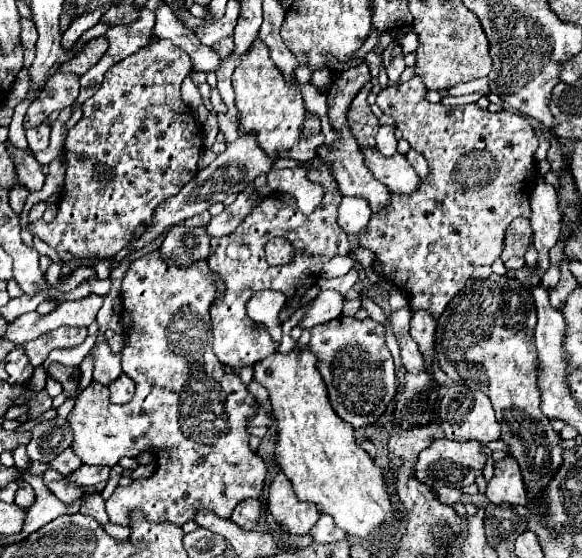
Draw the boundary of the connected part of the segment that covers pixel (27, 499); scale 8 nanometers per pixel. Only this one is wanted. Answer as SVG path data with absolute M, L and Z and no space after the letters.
M20 482L20 484L22 484L22 486L20 486L18 492L16 492L16 504L18 504L20 508L28 510L28 508L34 504L36 496L34 496L34 490L32 490L30 484L26 484L26 482Z

